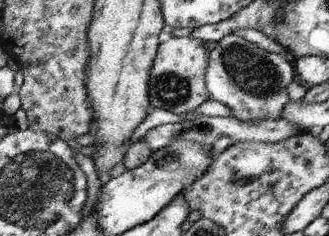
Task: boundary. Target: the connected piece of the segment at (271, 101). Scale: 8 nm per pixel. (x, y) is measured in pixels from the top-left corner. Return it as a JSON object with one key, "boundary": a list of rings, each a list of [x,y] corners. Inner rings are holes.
{"boundary":[[[229,34],[211,46],[206,68],[206,88],[212,100],[232,110],[240,122],[280,119],[284,106],[291,101],[287,87],[294,80],[294,64],[289,55],[267,52],[256,43]]]}

